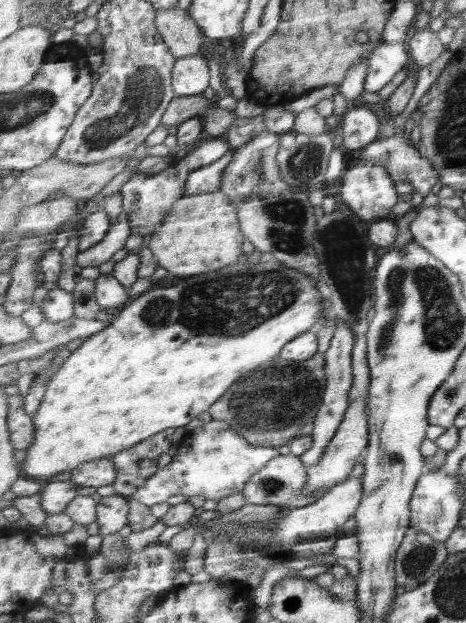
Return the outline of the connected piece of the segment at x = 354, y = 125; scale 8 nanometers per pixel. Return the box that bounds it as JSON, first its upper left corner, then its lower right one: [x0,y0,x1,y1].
[343,107,381,150]

